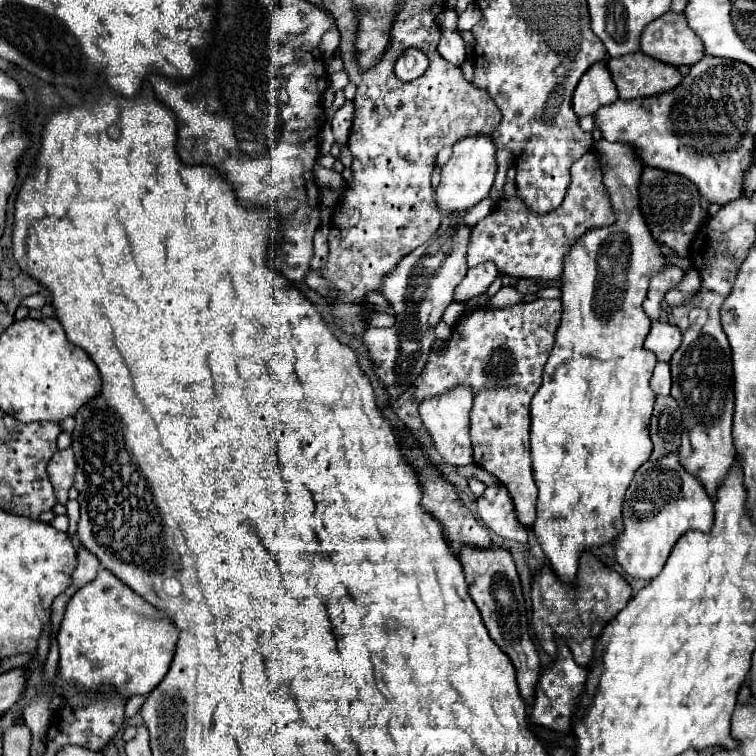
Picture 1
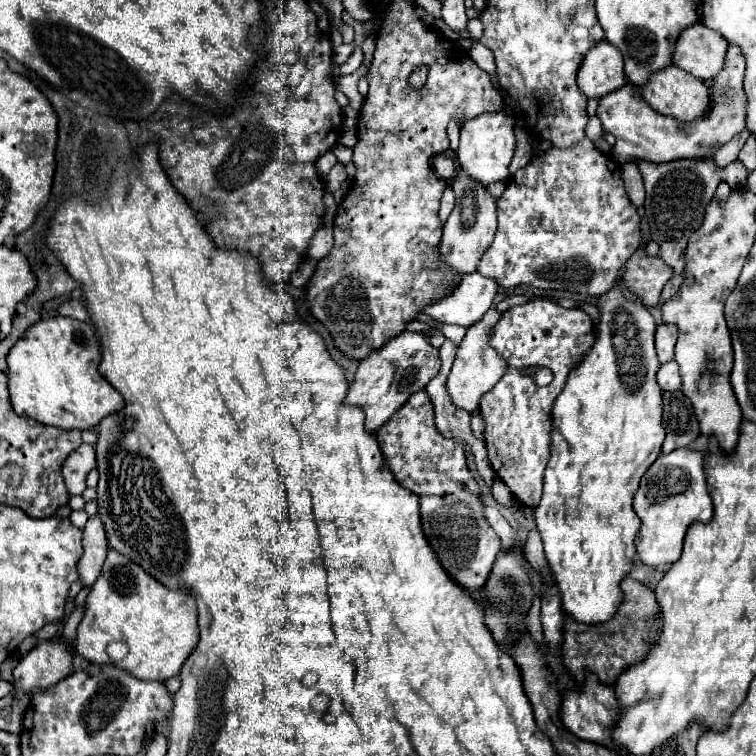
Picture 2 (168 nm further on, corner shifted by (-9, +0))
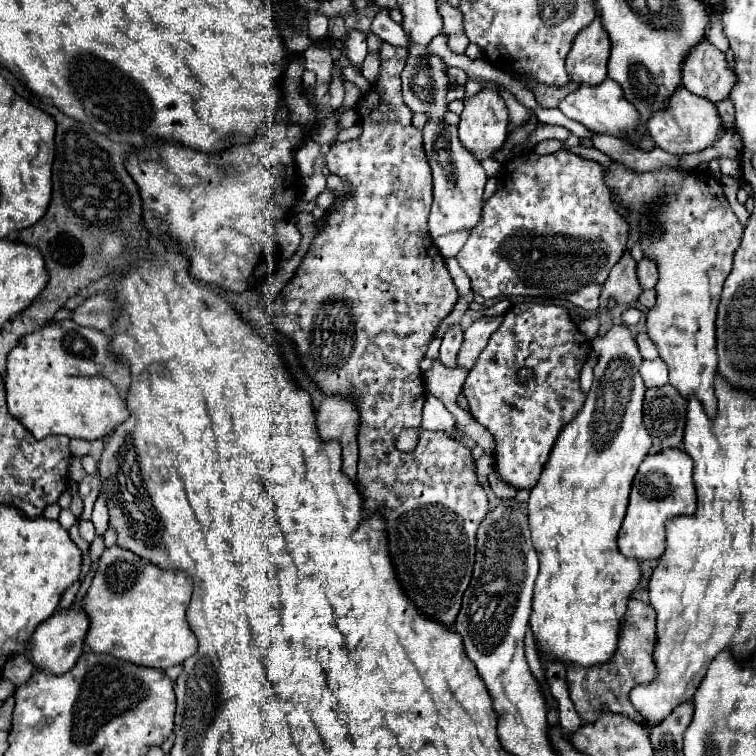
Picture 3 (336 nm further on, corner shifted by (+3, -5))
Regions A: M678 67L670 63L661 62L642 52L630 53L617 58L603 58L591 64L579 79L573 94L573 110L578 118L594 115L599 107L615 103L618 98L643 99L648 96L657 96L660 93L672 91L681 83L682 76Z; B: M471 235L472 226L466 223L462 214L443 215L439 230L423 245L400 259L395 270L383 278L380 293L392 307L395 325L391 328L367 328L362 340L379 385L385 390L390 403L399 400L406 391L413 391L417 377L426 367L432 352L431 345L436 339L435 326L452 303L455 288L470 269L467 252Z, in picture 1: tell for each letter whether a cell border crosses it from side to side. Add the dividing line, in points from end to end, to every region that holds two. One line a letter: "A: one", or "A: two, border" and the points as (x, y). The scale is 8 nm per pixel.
A: two, border (607, 58), (607, 69), (610, 72), (619, 97)
B: one

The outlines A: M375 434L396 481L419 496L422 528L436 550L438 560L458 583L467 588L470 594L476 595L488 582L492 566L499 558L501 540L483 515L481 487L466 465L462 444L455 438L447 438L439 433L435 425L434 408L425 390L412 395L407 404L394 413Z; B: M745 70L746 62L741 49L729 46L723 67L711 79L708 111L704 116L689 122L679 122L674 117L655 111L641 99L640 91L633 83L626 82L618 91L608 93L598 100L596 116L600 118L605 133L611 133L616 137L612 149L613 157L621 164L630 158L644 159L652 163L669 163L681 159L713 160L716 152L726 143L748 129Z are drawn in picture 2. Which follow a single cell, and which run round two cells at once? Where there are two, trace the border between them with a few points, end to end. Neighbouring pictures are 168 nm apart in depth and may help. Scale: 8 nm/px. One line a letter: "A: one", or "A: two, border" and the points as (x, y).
A: one
B: one

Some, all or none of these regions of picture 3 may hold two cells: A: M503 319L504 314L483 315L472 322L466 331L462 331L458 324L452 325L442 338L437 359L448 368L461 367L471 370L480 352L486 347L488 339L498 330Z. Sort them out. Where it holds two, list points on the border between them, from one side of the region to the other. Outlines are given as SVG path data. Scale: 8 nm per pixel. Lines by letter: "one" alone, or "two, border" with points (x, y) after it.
A: two, border (463, 331), (461, 346), (456, 357), (457, 366)

